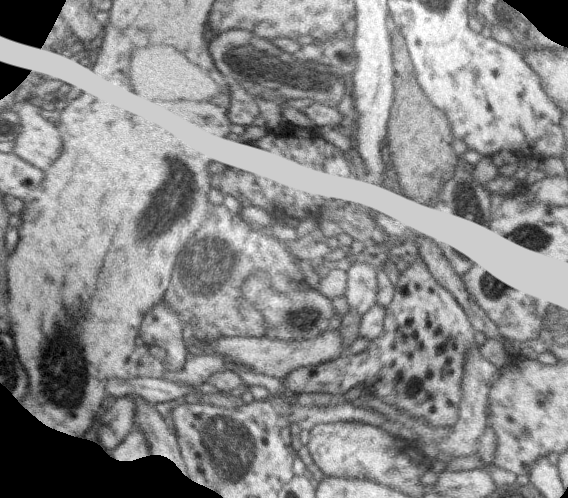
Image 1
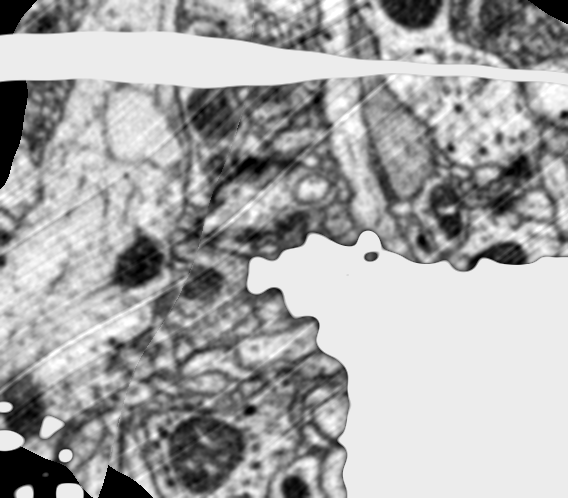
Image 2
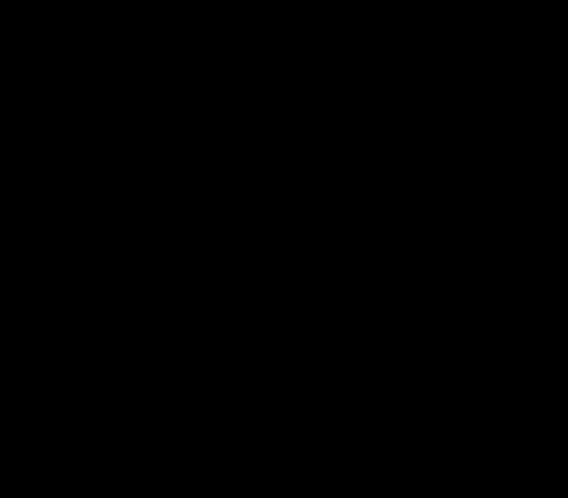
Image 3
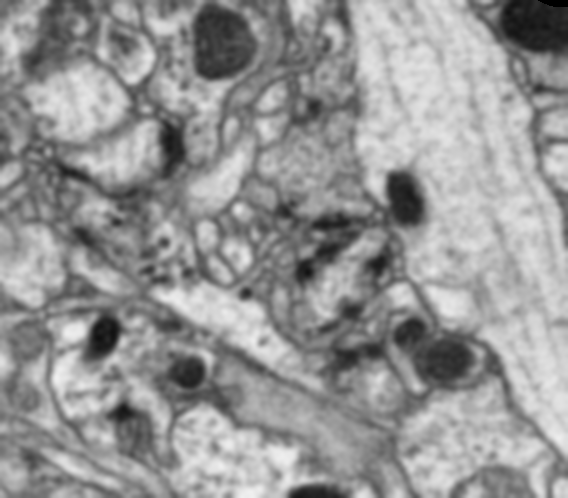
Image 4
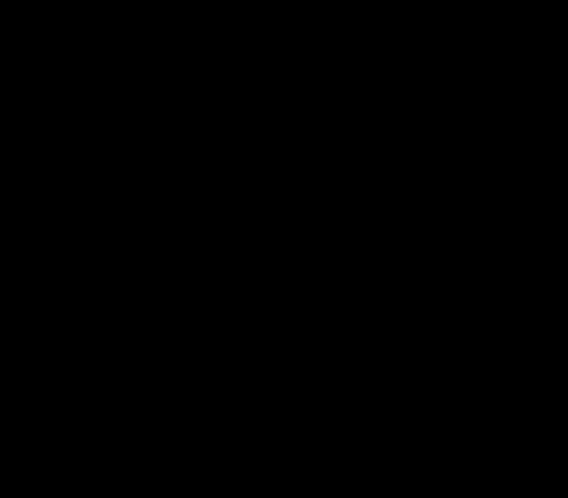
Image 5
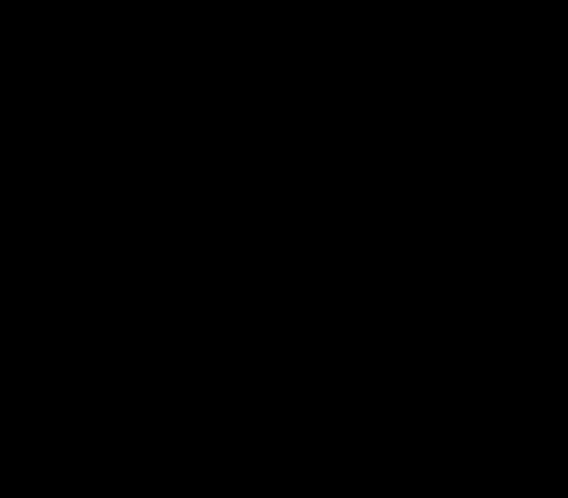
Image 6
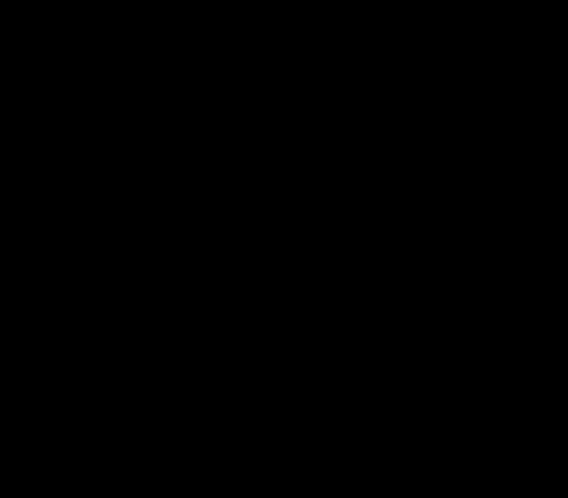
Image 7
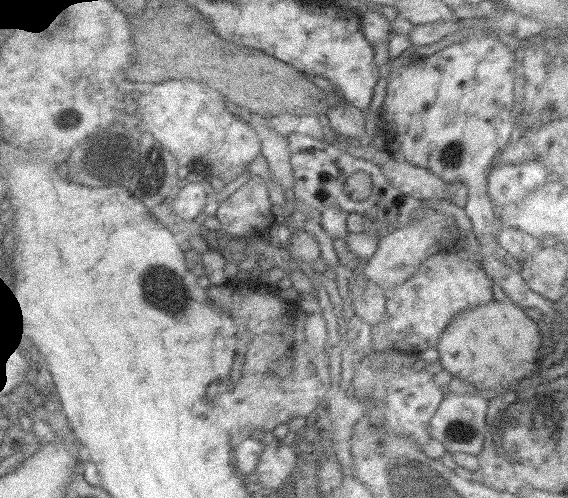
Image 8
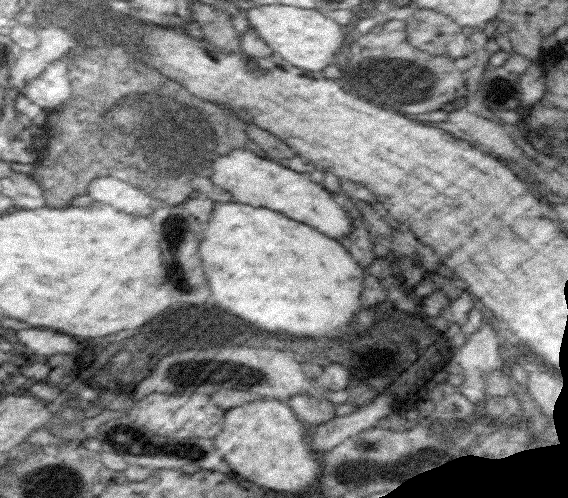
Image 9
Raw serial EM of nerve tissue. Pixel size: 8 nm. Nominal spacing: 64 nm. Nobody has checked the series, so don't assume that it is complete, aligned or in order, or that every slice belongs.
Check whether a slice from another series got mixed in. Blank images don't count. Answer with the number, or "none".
9

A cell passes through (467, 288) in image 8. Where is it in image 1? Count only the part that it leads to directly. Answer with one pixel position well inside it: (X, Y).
(337, 448)

